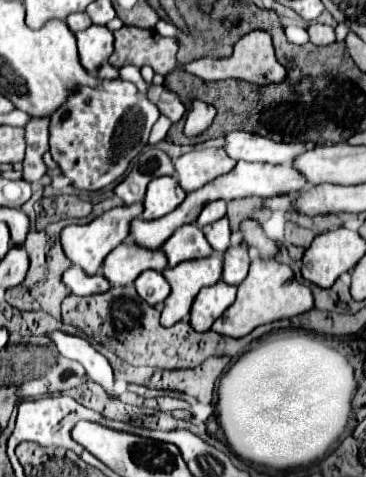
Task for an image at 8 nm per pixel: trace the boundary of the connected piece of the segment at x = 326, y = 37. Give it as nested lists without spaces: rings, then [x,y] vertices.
[[[312,23],[308,27],[308,33],[310,33],[310,41],[314,45],[330,45],[336,41],[336,33],[334,33],[334,27],[330,25],[320,25],[320,23]]]

